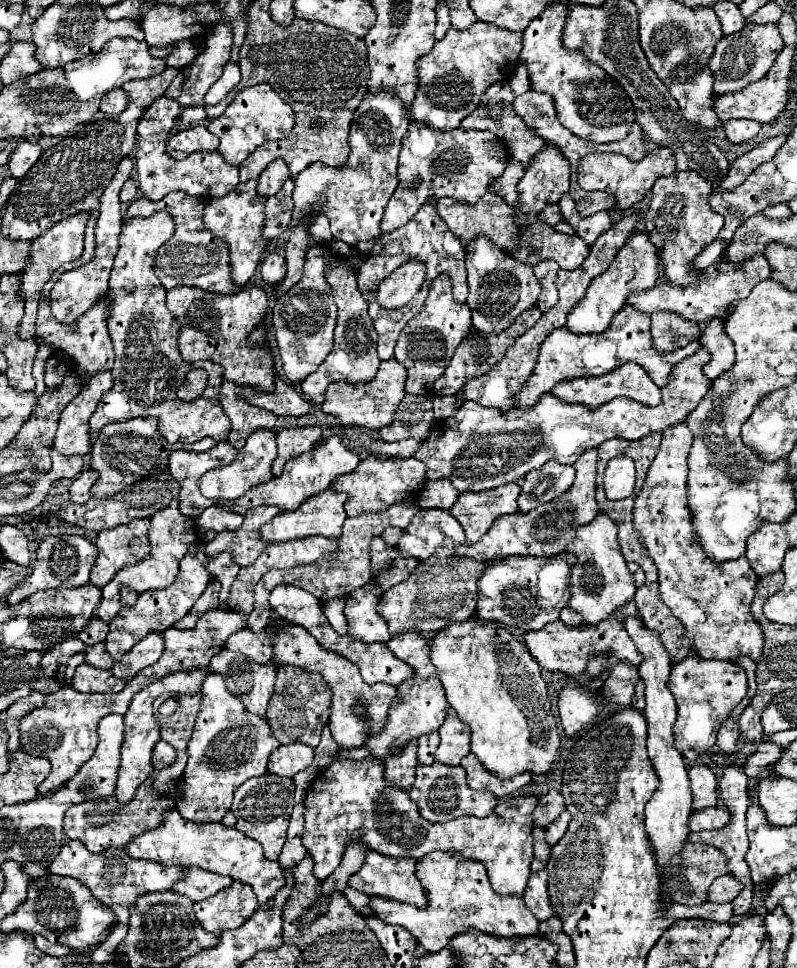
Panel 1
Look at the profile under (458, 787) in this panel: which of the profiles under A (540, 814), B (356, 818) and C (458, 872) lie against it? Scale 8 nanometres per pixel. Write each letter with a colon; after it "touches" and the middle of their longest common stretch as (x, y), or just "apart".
A: apart
B: touches (451, 819)
C: apart

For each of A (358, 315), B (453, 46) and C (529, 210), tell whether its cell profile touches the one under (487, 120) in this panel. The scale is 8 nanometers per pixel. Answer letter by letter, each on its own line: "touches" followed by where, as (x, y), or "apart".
A: apart
B: touches (481, 97)
C: touches (536, 156)

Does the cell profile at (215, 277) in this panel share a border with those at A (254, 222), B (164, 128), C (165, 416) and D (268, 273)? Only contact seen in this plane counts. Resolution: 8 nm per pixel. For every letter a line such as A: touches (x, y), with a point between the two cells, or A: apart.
A: touches (222, 239)
B: touches (171, 191)
C: touches (150, 215)
D: apart

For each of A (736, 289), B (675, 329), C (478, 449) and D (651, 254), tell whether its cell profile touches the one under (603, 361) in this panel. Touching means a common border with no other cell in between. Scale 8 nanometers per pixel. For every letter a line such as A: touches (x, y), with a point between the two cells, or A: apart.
A: touches (638, 310)
B: touches (652, 336)
C: touches (533, 405)
D: touches (598, 332)

